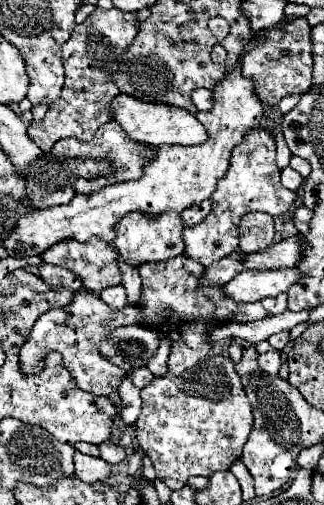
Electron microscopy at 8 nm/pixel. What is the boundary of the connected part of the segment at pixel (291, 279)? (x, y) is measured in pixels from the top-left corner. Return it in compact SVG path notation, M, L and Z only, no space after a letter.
M294 267L282 271L240 271L222 287L222 291L236 303L252 303L288 291L296 281L298 269Z

